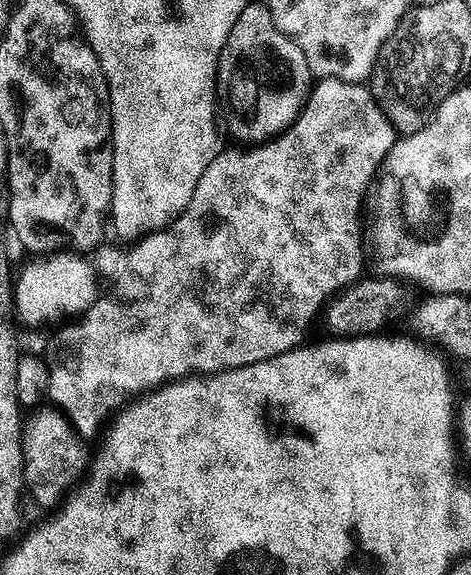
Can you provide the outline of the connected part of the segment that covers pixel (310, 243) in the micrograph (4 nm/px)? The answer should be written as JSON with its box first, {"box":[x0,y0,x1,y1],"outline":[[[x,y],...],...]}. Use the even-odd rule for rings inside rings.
{"box":[44,78,396,436],"outline":[[[319,78],[319,79],[317,79],[317,81],[315,81],[315,82],[314,82],[314,83],[313,83],[313,85],[311,85],[311,87],[310,87],[310,94],[309,94],[309,96],[307,96],[307,98],[306,98],[306,103],[305,103],[305,104],[304,104],[304,108],[303,108],[303,109],[302,109],[302,111],[300,111],[300,112],[299,112],[299,113],[298,113],[298,118],[297,118],[297,119],[296,119],[296,120],[295,120],[295,121],[294,121],[294,122],[293,122],[293,124],[291,124],[291,125],[290,125],[290,127],[289,127],[289,128],[288,128],[288,129],[287,129],[287,130],[283,130],[283,131],[282,131],[282,133],[280,133],[280,134],[276,134],[276,135],[274,135],[274,137],[273,137],[273,138],[271,138],[271,139],[269,139],[269,140],[266,140],[266,141],[264,141],[264,142],[262,142],[262,143],[261,143],[261,144],[250,144],[250,145],[247,145],[247,146],[246,146],[246,147],[245,147],[245,148],[238,148],[238,149],[242,149],[242,150],[226,150],[226,148],[222,148],[222,149],[219,149],[219,151],[218,151],[218,154],[217,154],[217,155],[216,155],[216,156],[215,156],[215,158],[214,158],[214,159],[213,159],[213,160],[212,160],[212,164],[208,164],[208,168],[207,168],[207,169],[206,169],[206,171],[205,171],[205,172],[204,172],[204,176],[202,176],[202,177],[201,177],[201,178],[200,178],[200,184],[196,184],[196,192],[195,192],[195,193],[194,193],[194,195],[193,195],[193,196],[192,196],[192,200],[191,200],[191,201],[190,201],[190,203],[189,203],[189,204],[188,204],[188,208],[187,208],[187,209],[186,209],[186,210],[185,210],[185,211],[184,211],[184,212],[183,212],[183,214],[182,214],[182,215],[180,215],[180,216],[179,216],[179,218],[177,218],[177,219],[176,219],[176,221],[174,221],[174,222],[172,222],[172,223],[170,223],[170,225],[169,225],[169,226],[167,226],[167,227],[166,227],[166,229],[164,229],[164,230],[156,230],[156,231],[154,231],[154,233],[153,233],[153,234],[144,234],[144,235],[142,235],[142,237],[141,237],[141,238],[139,238],[139,239],[137,239],[137,240],[134,240],[134,241],[131,241],[131,242],[130,242],[130,243],[129,243],[129,245],[126,245],[126,244],[118,244],[118,245],[122,245],[122,246],[109,246],[109,244],[103,244],[103,245],[101,245],[101,246],[99,246],[99,247],[98,247],[98,249],[97,249],[97,250],[95,250],[95,251],[93,251],[93,254],[92,254],[92,265],[93,265],[93,267],[94,267],[94,269],[95,269],[95,271],[97,271],[97,273],[98,273],[98,274],[99,274],[99,275],[101,275],[101,277],[102,277],[102,278],[103,278],[103,279],[105,279],[105,278],[104,278],[104,277],[106,277],[106,278],[107,278],[107,280],[108,280],[108,281],[110,281],[110,282],[114,282],[114,290],[115,290],[115,292],[116,292],[116,293],[118,293],[118,295],[116,295],[116,296],[115,296],[115,298],[105,298],[105,296],[102,296],[102,297],[99,297],[99,298],[98,298],[98,299],[97,299],[97,301],[95,301],[95,303],[94,303],[94,305],[93,305],[93,306],[91,306],[91,307],[90,307],[90,309],[89,309],[89,310],[87,310],[87,311],[85,311],[85,313],[83,313],[83,314],[82,314],[82,315],[81,315],[81,317],[79,317],[79,318],[78,318],[78,319],[77,319],[77,320],[74,320],[74,321],[71,321],[71,322],[70,322],[70,323],[69,323],[69,324],[66,324],[66,325],[63,325],[63,326],[62,326],[62,327],[61,327],[61,328],[58,328],[58,329],[62,329],[62,328],[63,328],[63,330],[58,330],[58,331],[56,331],[56,332],[55,332],[55,334],[54,334],[54,339],[52,339],[52,340],[51,340],[51,342],[50,342],[50,343],[48,343],[48,344],[47,344],[47,346],[46,346],[46,354],[45,354],[45,353],[44,353],[44,361],[45,361],[45,363],[46,363],[46,372],[47,372],[47,374],[48,374],[48,388],[47,388],[47,389],[46,389],[46,392],[47,392],[47,395],[48,395],[48,398],[49,398],[49,401],[51,401],[51,400],[52,400],[52,401],[54,401],[54,402],[55,402],[55,403],[54,403],[54,402],[51,402],[51,403],[53,403],[53,405],[54,405],[54,406],[55,406],[55,407],[57,407],[57,409],[58,409],[58,410],[59,410],[59,411],[61,411],[61,413],[62,413],[62,414],[63,414],[63,415],[64,415],[64,417],[65,417],[65,418],[66,418],[66,419],[67,419],[67,421],[68,421],[68,422],[69,422],[69,423],[70,423],[70,425],[71,425],[71,426],[72,426],[72,427],[73,427],[73,430],[74,430],[74,432],[75,432],[75,434],[76,434],[76,435],[78,435],[78,436],[87,436],[87,435],[86,435],[86,434],[94,434],[94,433],[96,433],[96,432],[97,432],[97,430],[98,430],[98,429],[100,429],[100,428],[101,428],[101,426],[102,426],[102,405],[104,405],[104,404],[105,404],[105,402],[114,402],[114,401],[116,401],[116,400],[117,400],[117,398],[118,398],[118,394],[138,394],[138,395],[137,395],[137,396],[142,396],[142,395],[145,395],[145,394],[146,394],[146,393],[147,393],[147,392],[154,392],[154,391],[157,391],[157,390],[158,390],[158,389],[159,389],[159,388],[162,388],[162,387],[165,387],[165,386],[166,386],[166,385],[167,385],[167,384],[170,384],[170,383],[173,383],[173,382],[174,382],[174,381],[175,381],[175,380],[186,380],[186,379],[189,379],[189,378],[190,378],[190,377],[191,377],[191,376],[209,376],[209,375],[211,375],[211,374],[220,374],[220,373],[222,373],[222,372],[224,372],[224,371],[225,371],[225,370],[236,370],[236,369],[242,369],[242,368],[244,368],[244,367],[245,367],[245,366],[248,366],[248,365],[254,365],[254,364],[260,364],[260,363],[261,363],[261,362],[263,362],[263,361],[264,361],[264,360],[268,360],[268,359],[269,359],[269,358],[271,358],[271,357],[272,357],[272,356],[280,356],[280,355],[281,355],[281,354],[283,354],[283,353],[284,353],[284,352],[288,352],[288,351],[289,351],[289,350],[294,350],[294,349],[295,349],[295,348],[296,348],[296,347],[298,347],[298,346],[301,346],[301,345],[303,345],[303,343],[305,343],[305,342],[306,342],[306,341],[307,341],[307,338],[306,338],[306,333],[308,333],[308,332],[309,332],[309,330],[310,330],[310,325],[312,325],[312,324],[313,324],[313,322],[314,322],[314,317],[316,317],[316,316],[317,316],[317,314],[318,314],[318,313],[319,313],[319,314],[318,314],[318,317],[319,317],[319,315],[321,315],[321,314],[322,314],[322,313],[323,313],[323,310],[324,310],[324,307],[325,307],[325,306],[326,306],[326,305],[327,305],[327,303],[329,303],[329,302],[330,302],[330,301],[331,301],[331,299],[333,299],[333,298],[334,298],[334,297],[335,297],[335,295],[337,295],[337,294],[338,294],[338,293],[339,293],[339,292],[342,292],[342,291],[345,291],[345,290],[346,290],[346,289],[347,289],[347,288],[349,288],[349,287],[351,287],[351,286],[353,286],[353,285],[354,285],[354,283],[355,283],[355,282],[357,282],[357,281],[359,281],[359,279],[361,279],[361,278],[362,278],[362,277],[363,277],[363,274],[364,274],[364,271],[362,271],[362,201],[364,201],[364,200],[365,200],[365,198],[366,198],[366,193],[368,193],[368,192],[369,192],[369,190],[370,190],[370,193],[371,193],[371,190],[372,190],[372,187],[373,187],[373,186],[374,186],[374,185],[375,185],[375,182],[376,182],[376,179],[377,179],[377,178],[378,178],[378,177],[379,177],[379,174],[380,174],[380,171],[381,171],[381,170],[382,170],[382,169],[383,169],[383,163],[384,163],[384,162],[385,162],[385,161],[386,161],[386,158],[387,158],[387,157],[388,157],[388,155],[390,155],[390,150],[391,150],[391,149],[392,149],[392,148],[393,148],[393,146],[394,146],[394,143],[395,143],[395,141],[396,141],[396,131],[395,131],[395,128],[394,128],[394,125],[393,125],[393,124],[392,124],[392,123],[391,123],[391,122],[390,122],[390,121],[389,121],[389,120],[388,120],[388,116],[386,116],[386,115],[385,115],[385,114],[384,114],[384,112],[383,112],[383,111],[382,111],[382,110],[381,110],[381,109],[380,109],[380,107],[379,107],[379,106],[378,106],[378,105],[377,105],[377,104],[376,104],[376,100],[375,100],[375,99],[374,99],[374,91],[373,91],[373,90],[371,90],[371,89],[370,89],[370,87],[369,87],[369,85],[366,85],[366,84],[363,84],[363,83],[360,83],[360,82],[345,82],[345,81],[344,81],[344,80],[336,80],[336,79],[335,79],[335,78]]]}

